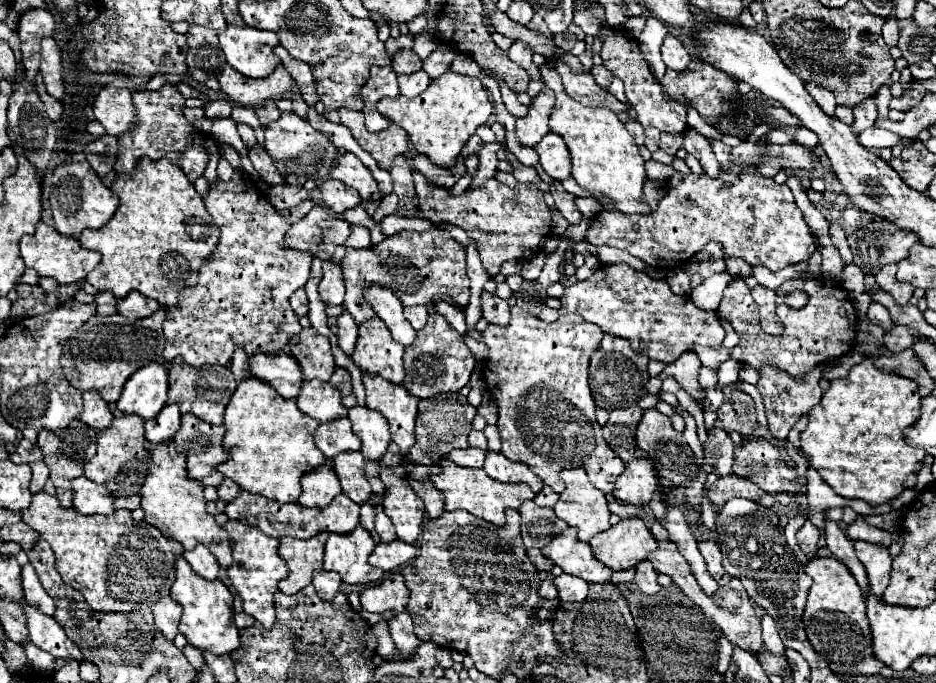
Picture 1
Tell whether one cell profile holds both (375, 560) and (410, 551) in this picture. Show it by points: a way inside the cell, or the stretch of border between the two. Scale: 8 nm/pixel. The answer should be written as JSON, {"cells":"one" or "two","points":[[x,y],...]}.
{"cells":"one","points":[[385,561]]}

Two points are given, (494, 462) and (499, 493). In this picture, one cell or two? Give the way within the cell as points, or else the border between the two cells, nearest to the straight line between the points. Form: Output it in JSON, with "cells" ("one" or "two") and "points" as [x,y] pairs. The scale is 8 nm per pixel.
{"cells":"two","points":[[483,468],[490,478],[498,482],[528,484],[535,495]]}

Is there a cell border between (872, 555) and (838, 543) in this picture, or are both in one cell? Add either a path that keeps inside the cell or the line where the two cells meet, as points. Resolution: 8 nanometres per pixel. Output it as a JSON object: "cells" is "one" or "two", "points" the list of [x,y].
{"cells":"two","points":[[853,541],[854,550],[856,551],[856,558],[860,559],[861,565],[864,565],[864,570],[867,574],[869,595]]}

